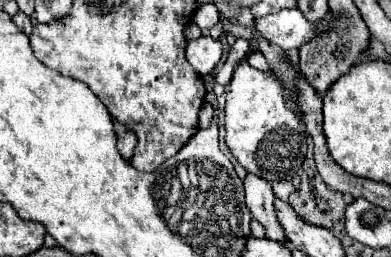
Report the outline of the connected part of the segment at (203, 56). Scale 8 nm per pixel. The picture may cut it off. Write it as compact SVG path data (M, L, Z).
M200 36L198 40L190 40L186 44L186 60L200 76L208 76L220 62L220 56L222 44L210 36Z

